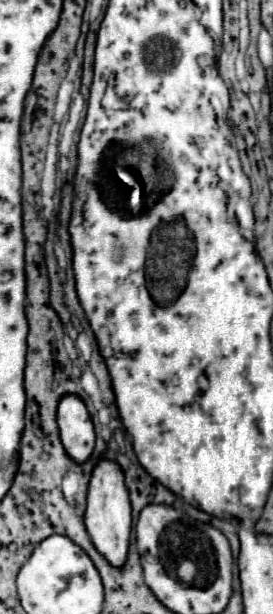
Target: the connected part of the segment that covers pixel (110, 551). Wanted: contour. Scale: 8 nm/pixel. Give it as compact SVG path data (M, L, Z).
M102 455L92 471L92 479L88 485L88 509L84 513L84 523L92 537L94 547L116 567L126 561L130 527L132 527L130 513L132 513L132 509L130 509L128 487L124 481L124 471L114 459Z

